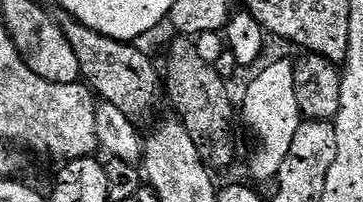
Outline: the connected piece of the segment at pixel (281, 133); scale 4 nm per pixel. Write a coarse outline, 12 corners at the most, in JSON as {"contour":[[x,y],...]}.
{"contour":[[295,64],[260,67],[241,120],[259,152],[251,172],[274,181],[301,123]]}

